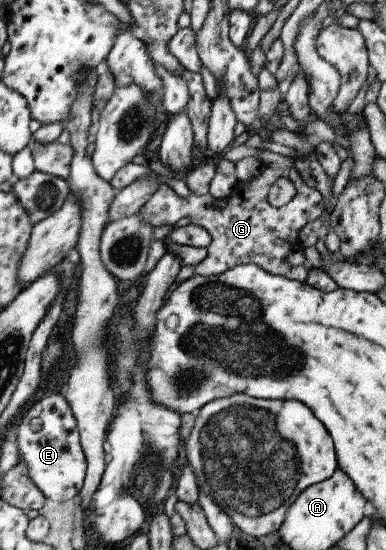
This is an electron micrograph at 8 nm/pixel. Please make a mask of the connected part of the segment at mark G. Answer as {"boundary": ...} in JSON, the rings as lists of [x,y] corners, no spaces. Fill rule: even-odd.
{"boundary":[[[264,168],[261,174],[253,177],[249,183],[243,185],[237,184],[234,194],[226,198],[226,204],[222,210],[216,210],[213,204],[214,198],[205,194],[203,196],[195,196],[189,193],[186,198],[179,197],[168,185],[161,183],[153,192],[152,195],[141,206],[137,214],[142,223],[152,226],[163,226],[165,224],[174,225],[179,218],[189,218],[194,225],[199,225],[204,228],[210,236],[209,244],[206,246],[205,258],[199,264],[194,266],[193,276],[208,277],[209,275],[218,275],[223,271],[229,270],[237,265],[246,265],[249,263],[256,264],[270,275],[280,276],[290,281],[306,282],[307,266],[291,267],[286,262],[286,256],[293,250],[301,248],[301,242],[298,240],[298,232],[301,227],[304,227],[309,221],[314,221],[322,214],[324,206],[322,205],[322,196],[310,186],[307,186],[298,171],[288,168],[266,169]],[[276,179],[289,179],[295,187],[293,198],[283,206],[275,208],[266,202],[266,194],[269,187]]]}

